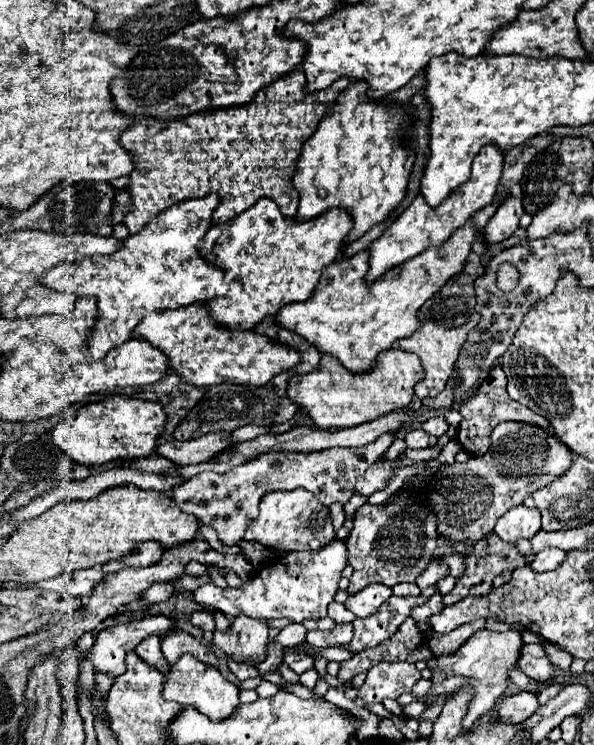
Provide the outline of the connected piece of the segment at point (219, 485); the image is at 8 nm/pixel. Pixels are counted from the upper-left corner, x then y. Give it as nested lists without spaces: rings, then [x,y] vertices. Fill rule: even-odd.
[[[381,435],[377,443],[369,443],[357,449],[327,449],[317,453],[261,453],[227,473],[203,471],[201,475],[173,489],[173,497],[183,511],[193,513],[201,523],[213,527],[223,545],[237,545],[243,539],[247,525],[257,519],[257,505],[265,493],[303,487],[315,493],[323,505],[331,505],[335,501],[347,503],[349,497],[355,493],[355,481],[383,457],[383,453],[391,447],[393,439],[395,435]]]

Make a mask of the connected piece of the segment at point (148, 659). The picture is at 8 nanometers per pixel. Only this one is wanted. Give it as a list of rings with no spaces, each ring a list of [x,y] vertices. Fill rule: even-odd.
[[[151,635],[149,639],[141,641],[135,653],[137,653],[145,663],[149,663],[149,665],[153,665],[153,667],[159,667],[159,671],[163,671],[163,673],[167,673],[167,671],[171,669],[169,663],[165,661],[163,653],[161,653],[161,639],[157,639],[157,635]]]

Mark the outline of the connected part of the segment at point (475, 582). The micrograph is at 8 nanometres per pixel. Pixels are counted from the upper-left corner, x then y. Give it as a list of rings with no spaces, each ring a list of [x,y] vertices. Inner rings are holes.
[[[487,535],[485,539],[479,539],[475,543],[473,551],[469,551],[469,555],[465,555],[465,565],[467,565],[465,575],[457,581],[455,589],[449,595],[443,597],[443,603],[445,605],[455,605],[457,601],[461,601],[465,597],[485,597],[485,595],[489,595],[489,591],[493,587],[493,579],[505,569],[513,571],[513,569],[521,567],[523,565],[521,559],[523,559],[523,553],[517,551],[515,543],[505,543],[497,535]]]

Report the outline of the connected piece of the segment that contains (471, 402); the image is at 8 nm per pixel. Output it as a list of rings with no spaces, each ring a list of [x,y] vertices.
[[[497,365],[493,367],[493,371],[487,375],[487,379],[479,385],[479,389],[469,397],[465,399],[465,403],[461,403],[459,407],[459,413],[463,415],[461,423],[459,423],[459,429],[457,429],[457,441],[461,443],[461,447],[471,453],[473,457],[481,457],[489,451],[491,443],[489,443],[489,437],[491,437],[491,431],[503,423],[503,421],[521,421],[521,423],[531,423],[531,425],[539,425],[543,427],[547,433],[551,431],[553,433],[553,427],[537,413],[529,411],[527,407],[523,407],[521,403],[509,399],[507,395],[507,379],[505,379],[505,373],[503,369]]]

